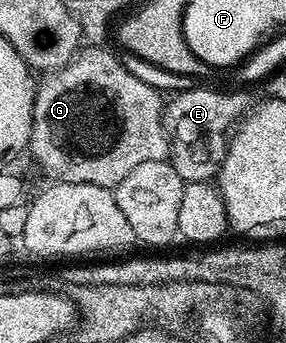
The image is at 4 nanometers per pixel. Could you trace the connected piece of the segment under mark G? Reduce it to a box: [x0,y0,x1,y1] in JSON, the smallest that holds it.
[27,48,171,190]

